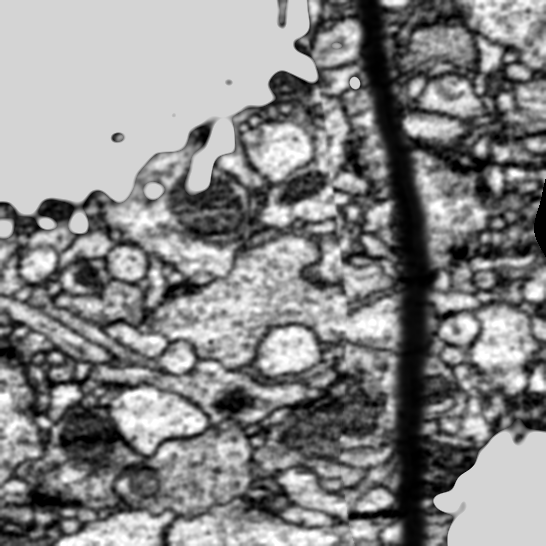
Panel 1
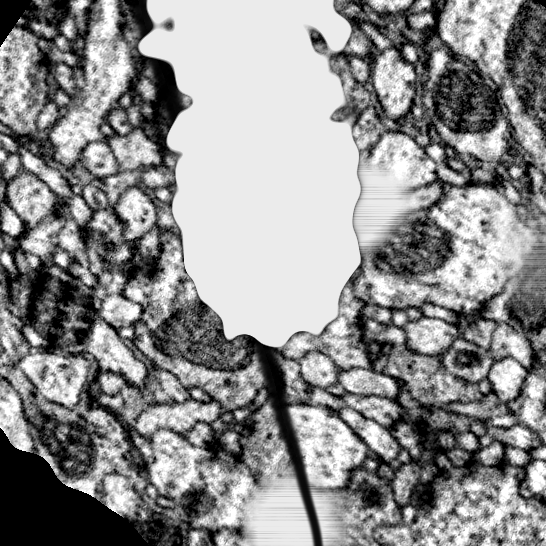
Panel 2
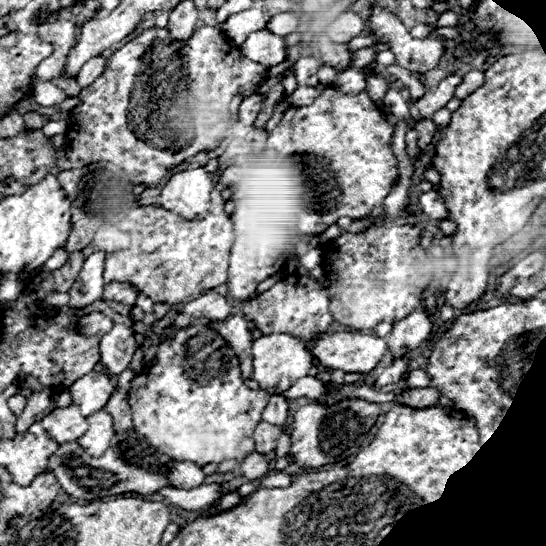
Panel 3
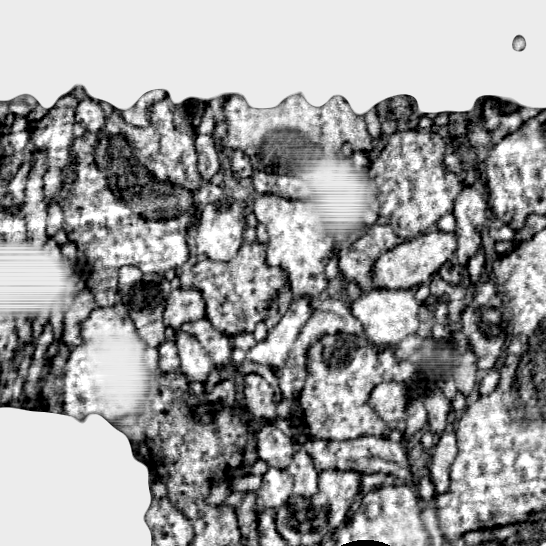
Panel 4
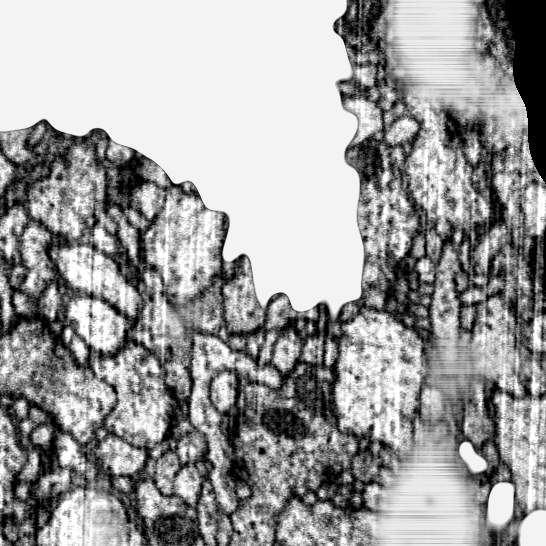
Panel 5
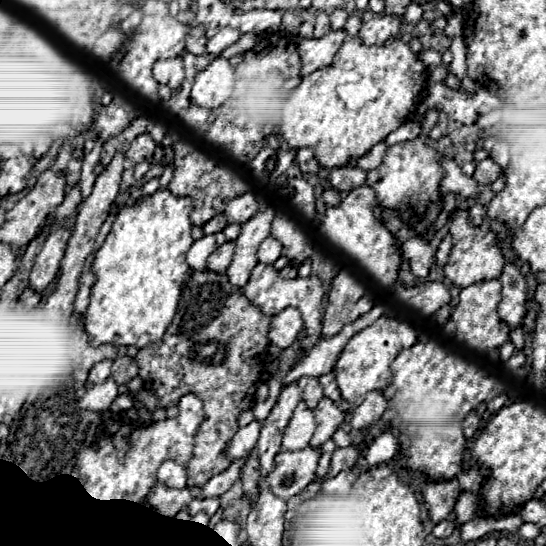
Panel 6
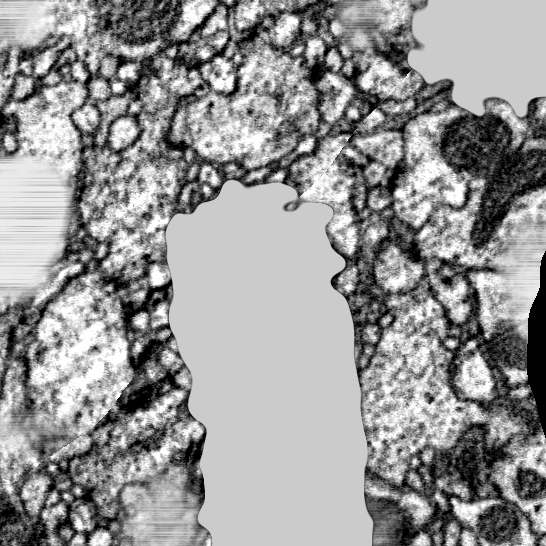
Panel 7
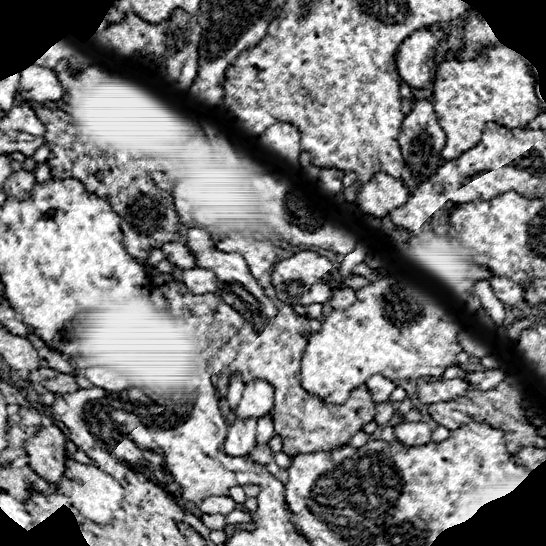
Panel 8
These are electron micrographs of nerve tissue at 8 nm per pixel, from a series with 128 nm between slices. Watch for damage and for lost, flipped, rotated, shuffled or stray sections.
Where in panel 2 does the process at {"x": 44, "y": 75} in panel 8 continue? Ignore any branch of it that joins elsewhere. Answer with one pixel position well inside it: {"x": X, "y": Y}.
{"x": 542, "y": 481}

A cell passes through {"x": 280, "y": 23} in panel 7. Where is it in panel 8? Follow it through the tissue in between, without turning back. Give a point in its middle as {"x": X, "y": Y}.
{"x": 488, "y": 378}

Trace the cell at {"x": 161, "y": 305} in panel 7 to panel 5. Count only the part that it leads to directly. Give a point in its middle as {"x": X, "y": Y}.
{"x": 313, "y": 346}

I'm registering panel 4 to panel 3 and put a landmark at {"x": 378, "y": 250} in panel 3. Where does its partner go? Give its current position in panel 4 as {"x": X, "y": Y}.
{"x": 393, "y": 156}

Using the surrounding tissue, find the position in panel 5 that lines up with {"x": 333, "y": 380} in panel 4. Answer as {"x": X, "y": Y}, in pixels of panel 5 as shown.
{"x": 142, "y": 382}

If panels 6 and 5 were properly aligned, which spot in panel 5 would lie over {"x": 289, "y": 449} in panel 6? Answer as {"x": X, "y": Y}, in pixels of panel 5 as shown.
{"x": 187, "y": 502}

